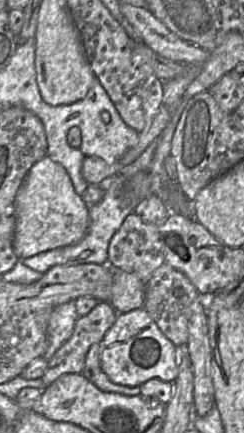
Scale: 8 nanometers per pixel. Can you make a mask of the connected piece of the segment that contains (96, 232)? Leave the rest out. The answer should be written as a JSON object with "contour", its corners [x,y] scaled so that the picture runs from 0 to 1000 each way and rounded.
{"contour":[[[635,323],[553,372],[443,411],[451,416],[430,423],[430,450],[422,460],[389,473],[369,473],[361,480],[365,522],[344,550],[328,559],[287,568],[176,580],[82,603],[111,617],[168,630],[184,630],[197,621],[230,612],[311,612],[328,607],[439,610],[447,594],[443,575],[459,547],[488,531],[508,508],[549,487],[541,478],[525,478],[533,460],[520,457],[529,457],[533,439],[512,439],[512,418],[574,395],[607,397],[619,409],[652,404],[623,393],[639,342],[643,328]]]}

